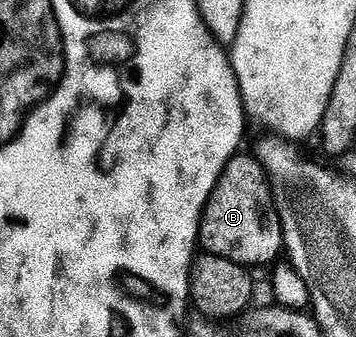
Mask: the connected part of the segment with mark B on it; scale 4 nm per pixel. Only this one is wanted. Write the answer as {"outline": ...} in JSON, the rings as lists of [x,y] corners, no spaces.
{"outline":[[[237,153],[230,159],[208,196],[199,220],[197,243],[206,254],[227,258],[243,268],[254,269],[278,257],[285,235],[277,225],[261,225],[277,223],[269,176],[254,154],[243,154]]]}

